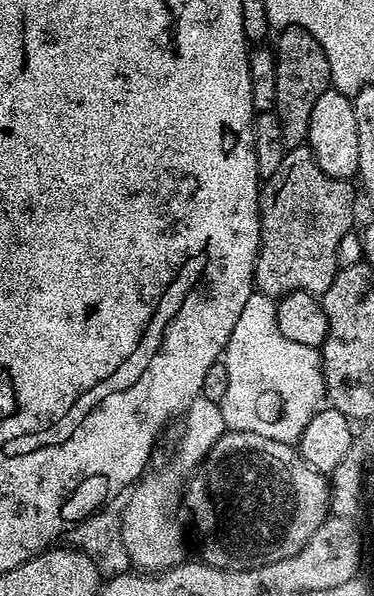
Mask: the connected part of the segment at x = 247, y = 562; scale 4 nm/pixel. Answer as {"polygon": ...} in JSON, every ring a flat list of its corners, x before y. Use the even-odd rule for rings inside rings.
{"polygon":[[227,430,219,437,217,444,213,444,210,452,203,457,202,462,191,471,186,479,183,502,185,503,186,513,187,510,191,513,191,522,195,525,196,536,203,538,202,561,208,562,213,568,221,568,222,570,258,570,260,566,268,566,274,562,280,562,297,552,301,552,301,548,307,543,309,536,313,536,313,532,317,532,317,528,321,528,323,521,329,517,331,488,328,475,322,474,320,470,313,469,300,456,298,449,292,443,282,442,281,440,269,440,269,436,257,436,257,432]]}

